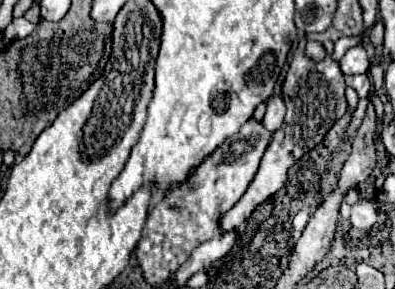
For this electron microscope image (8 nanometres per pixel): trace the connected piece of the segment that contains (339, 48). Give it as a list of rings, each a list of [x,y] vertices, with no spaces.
[[[363,35],[340,38],[334,45],[334,53],[332,54],[333,60],[338,62],[348,49],[352,46],[361,44],[362,39]]]

